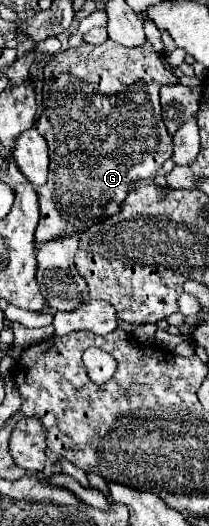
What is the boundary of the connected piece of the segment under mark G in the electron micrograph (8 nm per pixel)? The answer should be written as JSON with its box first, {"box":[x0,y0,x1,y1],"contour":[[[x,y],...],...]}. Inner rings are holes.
{"box":[35,40,177,250],"contour":[[[105,40],[99,46],[81,44],[71,52],[57,52],[51,56],[45,64],[43,114],[35,126],[49,144],[49,176],[37,190],[41,208],[41,220],[35,230],[37,250],[43,242],[67,234],[83,234],[101,220],[117,214],[135,182],[157,176],[163,162],[173,156],[173,136],[167,134],[159,102],[159,90],[171,84],[177,84],[177,78],[165,68],[163,58],[149,40],[135,48]]]}

